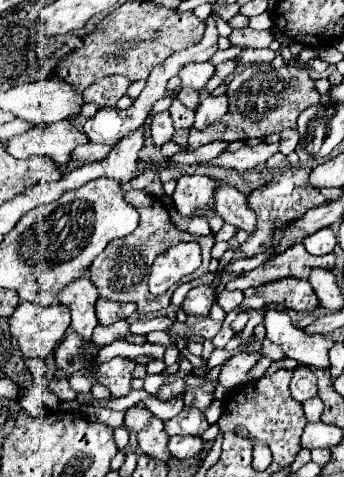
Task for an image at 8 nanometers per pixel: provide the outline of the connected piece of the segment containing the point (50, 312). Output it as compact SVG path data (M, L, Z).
M21 302L19 308L9 318L9 330L17 338L17 346L21 350L23 360L29 360L29 358L45 360L55 350L59 340L65 338L69 324L71 324L71 310L63 304L43 308L35 302Z

